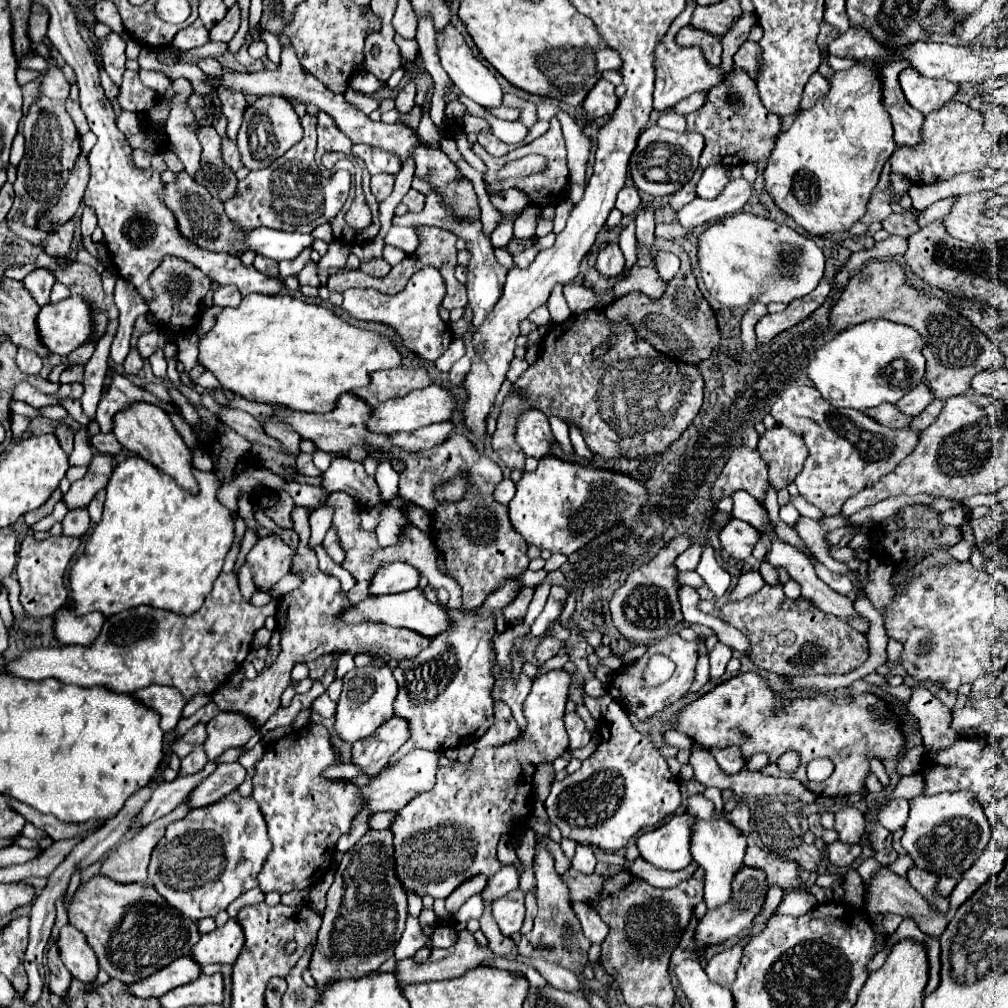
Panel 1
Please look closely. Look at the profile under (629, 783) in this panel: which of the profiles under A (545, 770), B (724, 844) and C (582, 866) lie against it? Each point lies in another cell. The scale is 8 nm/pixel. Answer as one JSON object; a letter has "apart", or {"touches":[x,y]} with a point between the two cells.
{"A":{"touches":[549,791]},"B":"apart","C":{"touches":[583,844]}}

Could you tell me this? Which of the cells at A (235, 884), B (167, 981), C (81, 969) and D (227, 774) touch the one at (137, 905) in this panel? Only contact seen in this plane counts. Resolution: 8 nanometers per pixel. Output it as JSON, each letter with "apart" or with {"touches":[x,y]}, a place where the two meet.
{"A":{"touches":[170,903]},"B":{"touches":[146,977]},"C":{"touches":[87,942]},"D":"apart"}

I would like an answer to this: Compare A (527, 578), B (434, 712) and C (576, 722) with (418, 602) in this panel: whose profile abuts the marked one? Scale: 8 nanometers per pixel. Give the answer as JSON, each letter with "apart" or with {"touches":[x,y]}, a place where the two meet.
{"A":"apart","B":{"touches":[450,627]},"C":"apart"}

